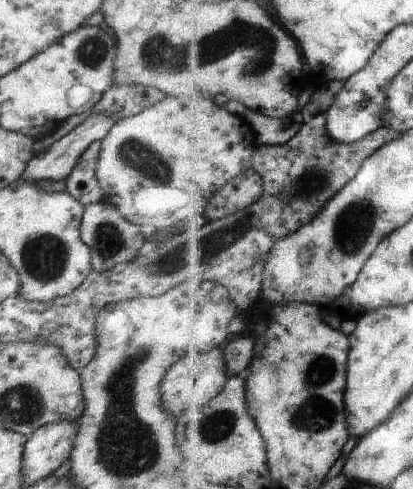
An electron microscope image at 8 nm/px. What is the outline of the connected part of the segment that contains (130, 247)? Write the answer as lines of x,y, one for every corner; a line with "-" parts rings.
104,202
83,207
80,236
82,242
90,248
91,267
98,272
109,271
120,264
126,265
146,247
140,225
129,223
117,208

